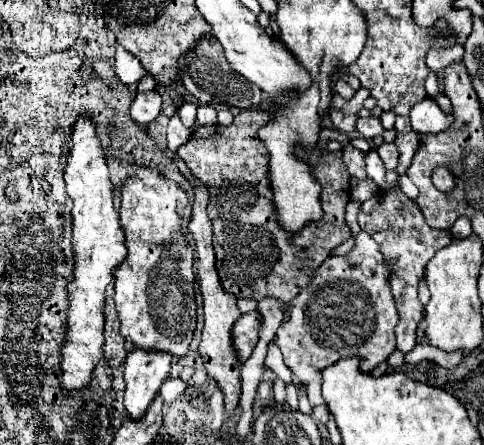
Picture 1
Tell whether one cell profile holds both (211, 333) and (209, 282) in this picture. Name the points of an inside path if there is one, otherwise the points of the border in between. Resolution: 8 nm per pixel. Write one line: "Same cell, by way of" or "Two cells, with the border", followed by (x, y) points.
Same cell, by way of (213, 308)

